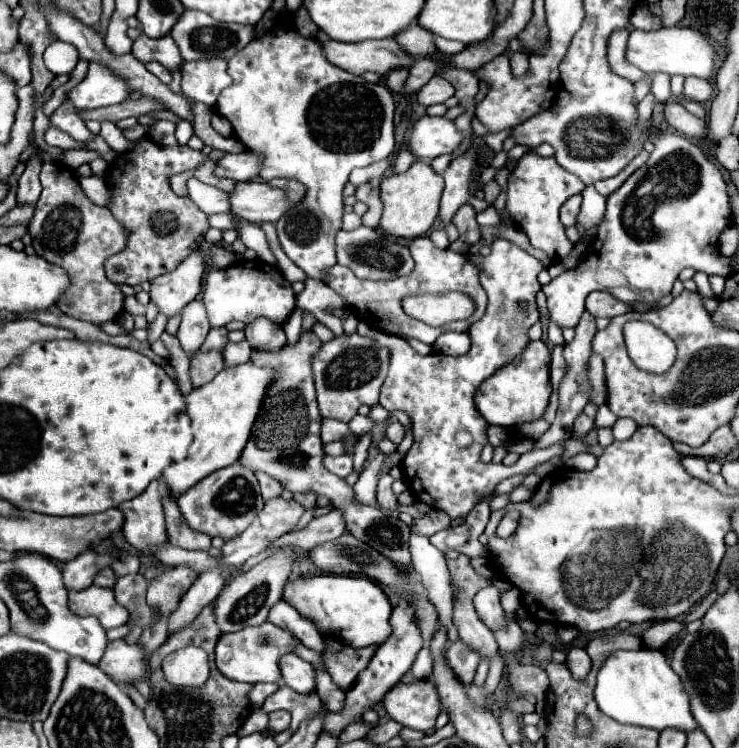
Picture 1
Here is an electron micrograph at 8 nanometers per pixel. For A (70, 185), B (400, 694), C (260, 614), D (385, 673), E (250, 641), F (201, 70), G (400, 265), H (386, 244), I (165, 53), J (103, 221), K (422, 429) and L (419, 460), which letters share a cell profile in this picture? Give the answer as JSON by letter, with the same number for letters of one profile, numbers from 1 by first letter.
{"A":1,"B":2,"C":3,"D":4,"E":5,"F":6,"G":7,"H":7,"I":8,"J":1,"K":9,"L":9}

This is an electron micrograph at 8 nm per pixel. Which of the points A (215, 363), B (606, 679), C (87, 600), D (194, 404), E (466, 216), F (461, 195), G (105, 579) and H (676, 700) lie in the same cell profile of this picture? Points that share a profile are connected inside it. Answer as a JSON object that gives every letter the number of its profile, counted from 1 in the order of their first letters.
{"A":1,"B":2,"C":3,"D":4,"E":5,"F":6,"G":7,"H":2}

